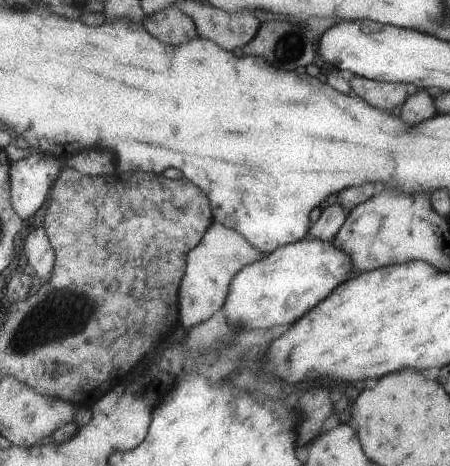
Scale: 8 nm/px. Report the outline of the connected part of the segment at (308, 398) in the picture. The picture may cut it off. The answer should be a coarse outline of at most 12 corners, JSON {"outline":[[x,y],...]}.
{"outline":[[310,387],[298,400],[306,420],[297,446],[306,446],[334,414],[328,388]]}

